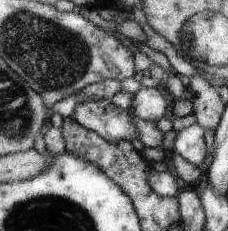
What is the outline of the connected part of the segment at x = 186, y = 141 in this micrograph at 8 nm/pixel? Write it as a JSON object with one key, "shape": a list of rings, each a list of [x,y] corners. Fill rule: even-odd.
{"shape":[[[197,123],[179,131],[173,143],[173,151],[195,167],[204,165],[207,157],[204,132],[201,125]]]}

